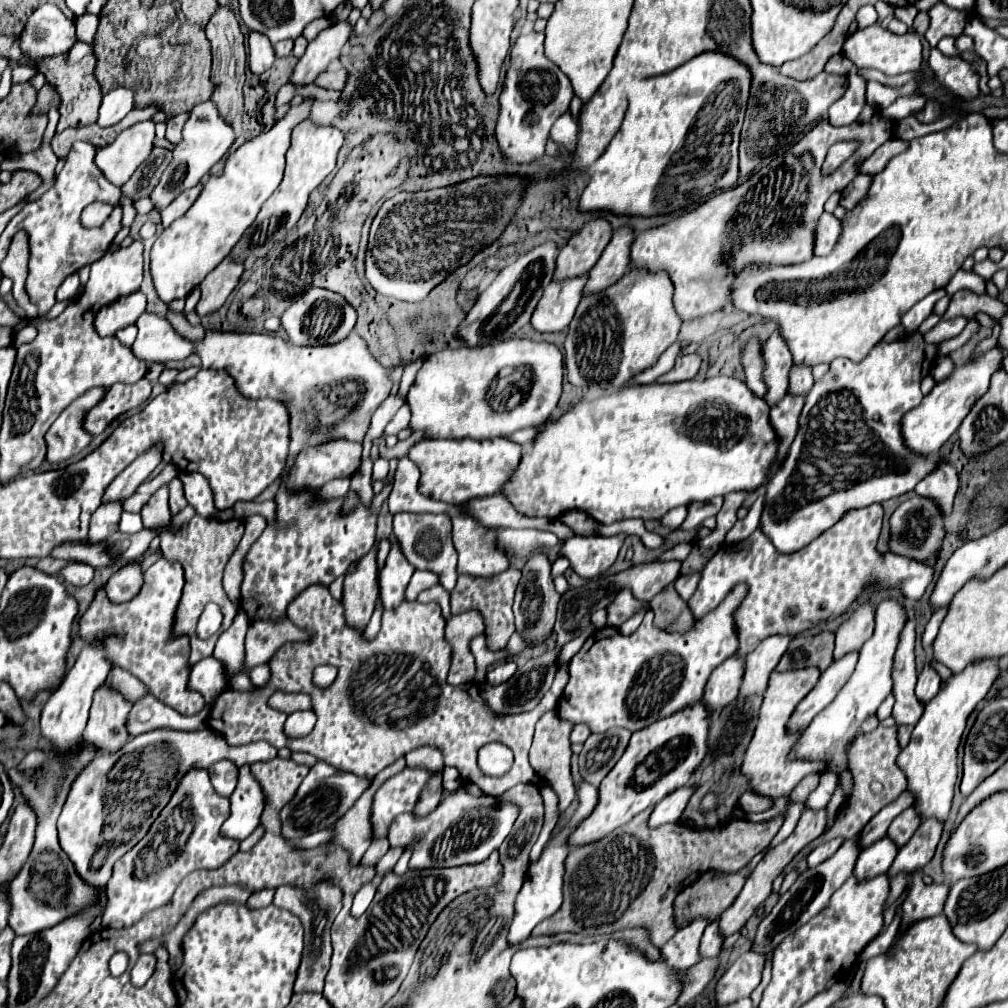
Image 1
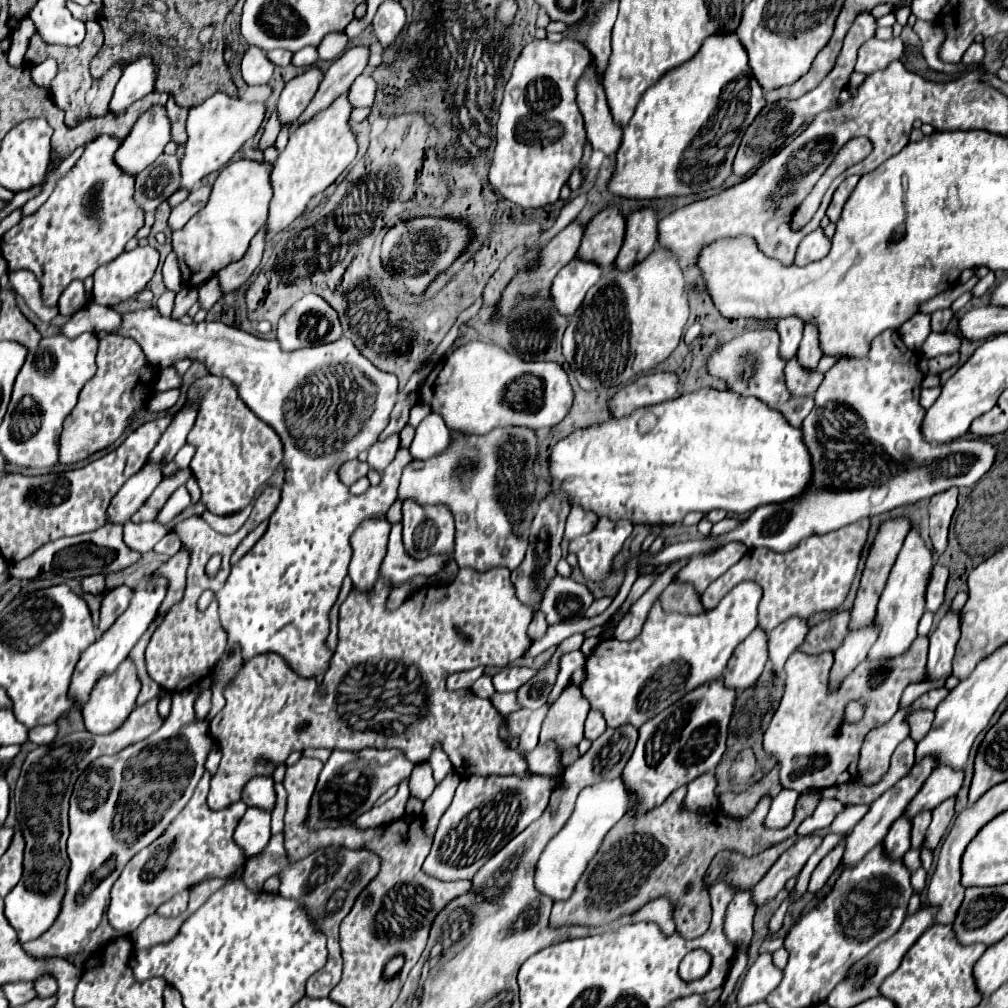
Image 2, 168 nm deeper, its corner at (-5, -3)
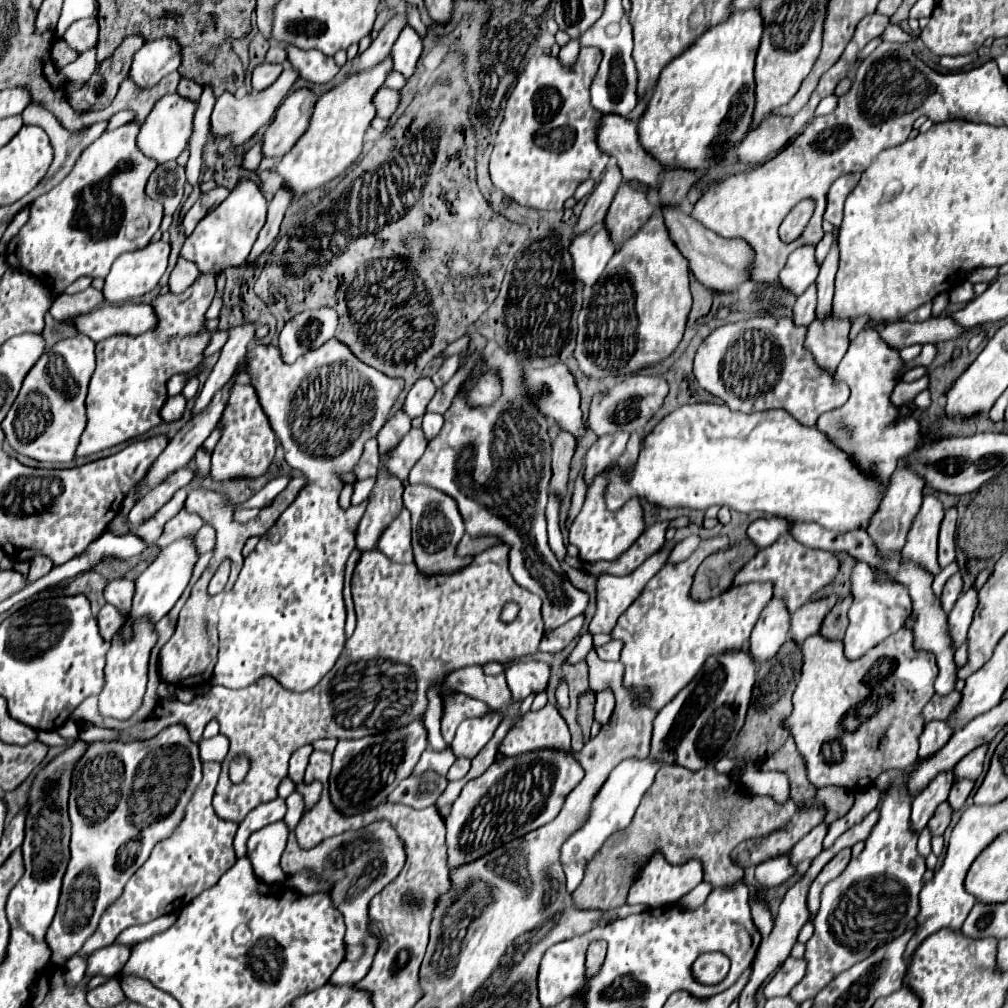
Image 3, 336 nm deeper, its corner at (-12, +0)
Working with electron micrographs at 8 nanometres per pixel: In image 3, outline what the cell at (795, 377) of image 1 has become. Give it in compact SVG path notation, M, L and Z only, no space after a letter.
M833 229L833 245L831 245L831 253L827 253L825 261L821 263L819 269L819 277L817 277L817 297L819 297L819 305L817 305L817 317L825 317L827 311L831 309L831 299L833 299L833 281L835 281L835 273L837 273L837 261L839 261L839 249L837 249L837 231Z

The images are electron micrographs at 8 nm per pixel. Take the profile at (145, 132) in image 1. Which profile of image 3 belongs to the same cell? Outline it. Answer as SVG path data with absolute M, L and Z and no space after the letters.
M177 93L173 95L165 95L161 97L153 111L149 113L149 117L145 119L143 127L141 127L141 133L139 133L139 149L151 157L151 159L157 159L159 163L165 163L165 161L175 161L183 151L185 147L189 145L189 139L191 139L191 133L193 133L193 115L197 111L197 101L191 101L191 99L185 99Z

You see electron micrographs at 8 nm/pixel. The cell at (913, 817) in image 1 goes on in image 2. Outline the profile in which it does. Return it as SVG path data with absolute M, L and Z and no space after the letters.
M920 812L918 816L912 818L912 848L920 848L922 846L926 828L930 824L930 818L932 818L930 812Z

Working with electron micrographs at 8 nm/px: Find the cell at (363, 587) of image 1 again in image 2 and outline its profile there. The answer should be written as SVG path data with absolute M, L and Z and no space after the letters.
M386 518L366 520L352 534L352 562L348 576L354 582L354 588L372 588L380 576L380 564L388 546L390 524Z

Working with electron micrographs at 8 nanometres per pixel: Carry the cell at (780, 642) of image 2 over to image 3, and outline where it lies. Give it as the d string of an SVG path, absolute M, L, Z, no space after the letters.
M829 595L817 601L807 601L791 615L791 637L797 643L803 643L809 635L819 633L819 627L827 615L827 611L837 603L837 595Z

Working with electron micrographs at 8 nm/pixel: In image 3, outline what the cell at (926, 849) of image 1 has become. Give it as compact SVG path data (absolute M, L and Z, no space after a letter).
M963 779L963 781L955 783L953 789L951 789L951 793L949 793L949 799L947 799L949 805L951 805L953 809L961 809L963 803L965 803L965 799L969 797L973 785L975 785L975 781L971 781L971 779Z

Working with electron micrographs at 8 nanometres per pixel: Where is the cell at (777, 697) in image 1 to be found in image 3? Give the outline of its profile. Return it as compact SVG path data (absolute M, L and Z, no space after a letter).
M909 629L893 633L889 639L865 653L865 657L855 661L849 661L843 655L839 639L827 639L819 633L807 637L803 643L801 679L793 693L793 713L785 719L785 725L789 727L801 757L807 761L807 777L815 787L837 785L853 791L863 789L873 785L881 773L889 769L907 769L911 767L911 761L917 761L919 733L925 727L921 711L933 697L933 681L937 677L937 669L931 665L927 655L933 653L915 653Z

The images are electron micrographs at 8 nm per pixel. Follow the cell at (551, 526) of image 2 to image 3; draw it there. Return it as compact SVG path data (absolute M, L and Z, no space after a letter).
M559 431L553 441L553 479L551 491L565 495L567 491L567 475L569 475L569 461L575 453L575 437L567 431Z

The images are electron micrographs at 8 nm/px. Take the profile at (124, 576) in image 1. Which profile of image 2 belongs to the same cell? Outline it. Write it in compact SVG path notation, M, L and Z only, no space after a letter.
M118 586L104 596L100 608L100 624L98 624L100 632L108 630L116 622L116 618L124 612L124 608L128 608L130 600L132 600L132 588L128 586Z

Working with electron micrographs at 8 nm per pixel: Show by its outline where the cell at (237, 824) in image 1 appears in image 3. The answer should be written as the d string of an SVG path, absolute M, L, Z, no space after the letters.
M283 821L271 823L255 831L247 841L247 857L253 865L255 877L263 883L283 883L285 873L279 867L281 853L289 837L289 827Z

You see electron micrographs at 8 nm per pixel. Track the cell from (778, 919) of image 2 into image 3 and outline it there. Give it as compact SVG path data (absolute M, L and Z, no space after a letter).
M789 957L783 963L783 967L779 967L777 973L765 983L765 987L763 987L765 997L767 999L771 999L771 997L787 997L789 991L803 979L805 967L807 967L805 959Z

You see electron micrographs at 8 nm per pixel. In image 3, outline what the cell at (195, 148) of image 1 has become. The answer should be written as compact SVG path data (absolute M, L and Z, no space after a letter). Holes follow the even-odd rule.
M287 67L283 69L283 73L279 75L279 79L265 91L253 91L245 97L235 97L231 93L223 93L221 97L217 97L217 103L215 103L215 109L213 109L213 115L211 115L211 135L215 137L229 137L231 139L231 145L243 145L247 143L261 127L265 127L273 113L277 111L277 107L281 105L281 101L287 97L289 89L293 87L293 83L299 79L299 71L293 69L293 67ZM247 123L249 123L249 133L247 135Z

